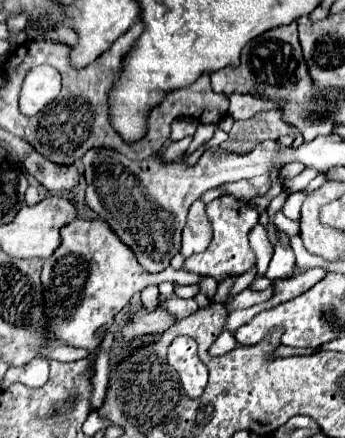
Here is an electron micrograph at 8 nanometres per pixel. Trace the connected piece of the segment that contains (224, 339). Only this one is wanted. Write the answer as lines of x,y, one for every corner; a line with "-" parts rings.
222,332
222,334
216,338
216,342
210,346
210,356
226,354
226,352
230,352
230,350
236,348
236,346
240,346
240,344
236,342
236,338
234,338
230,332

